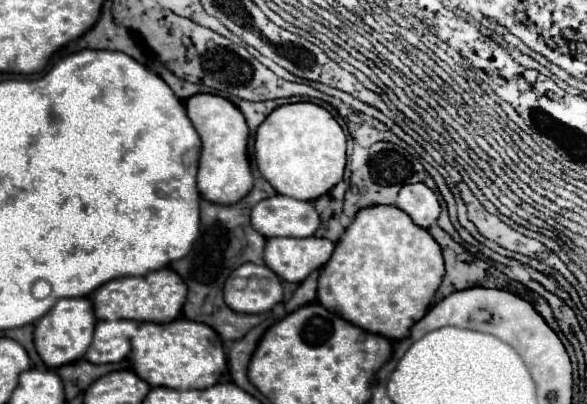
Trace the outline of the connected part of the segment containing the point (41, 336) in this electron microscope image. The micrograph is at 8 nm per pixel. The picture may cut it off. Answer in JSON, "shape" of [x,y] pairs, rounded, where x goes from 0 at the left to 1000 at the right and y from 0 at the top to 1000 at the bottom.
{"shape":[[[104,738],[94,757],[60,802],[60,861],[83,911],[101,911],[141,886],[162,817],[158,752],[148,738]]]}

